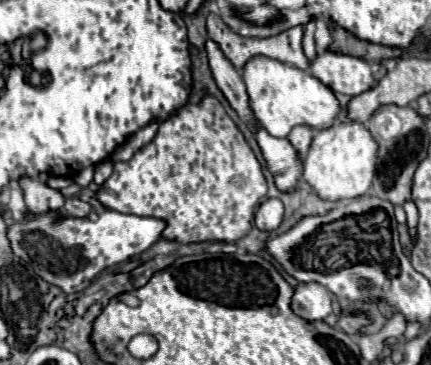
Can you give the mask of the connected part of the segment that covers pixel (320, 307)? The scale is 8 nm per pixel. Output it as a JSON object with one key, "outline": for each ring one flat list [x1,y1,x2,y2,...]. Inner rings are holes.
{"outline":[[298,282,290,308,296,316,308,322,324,320,332,312,332,296,318,282]]}

